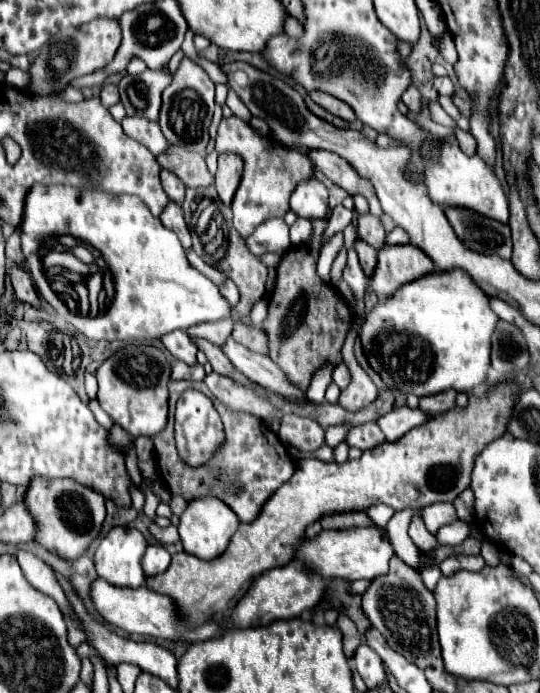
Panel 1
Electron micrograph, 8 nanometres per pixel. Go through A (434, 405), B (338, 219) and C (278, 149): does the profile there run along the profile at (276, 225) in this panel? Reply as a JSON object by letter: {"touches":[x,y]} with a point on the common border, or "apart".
{"A":"apart","B":"apart","C":{"touches":[262,223]}}

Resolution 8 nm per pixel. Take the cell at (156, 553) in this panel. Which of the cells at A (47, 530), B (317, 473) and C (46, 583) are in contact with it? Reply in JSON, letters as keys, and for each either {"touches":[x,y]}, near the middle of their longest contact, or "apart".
{"A":"apart","B":{"touches":[163,571]},"C":"apart"}

